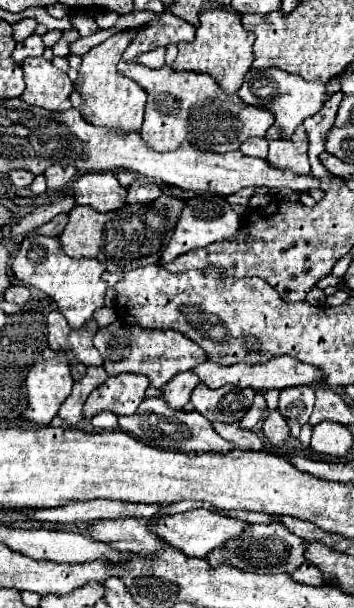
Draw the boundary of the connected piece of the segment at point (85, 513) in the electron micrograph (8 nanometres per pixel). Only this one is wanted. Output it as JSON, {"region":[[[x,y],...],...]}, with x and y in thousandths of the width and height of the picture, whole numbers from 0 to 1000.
{"region":[[[203,822],[169,836],[102,836],[90,839],[107,859],[220,862],[305,852],[424,852],[446,842],[452,829],[362,829],[322,822]]]}

